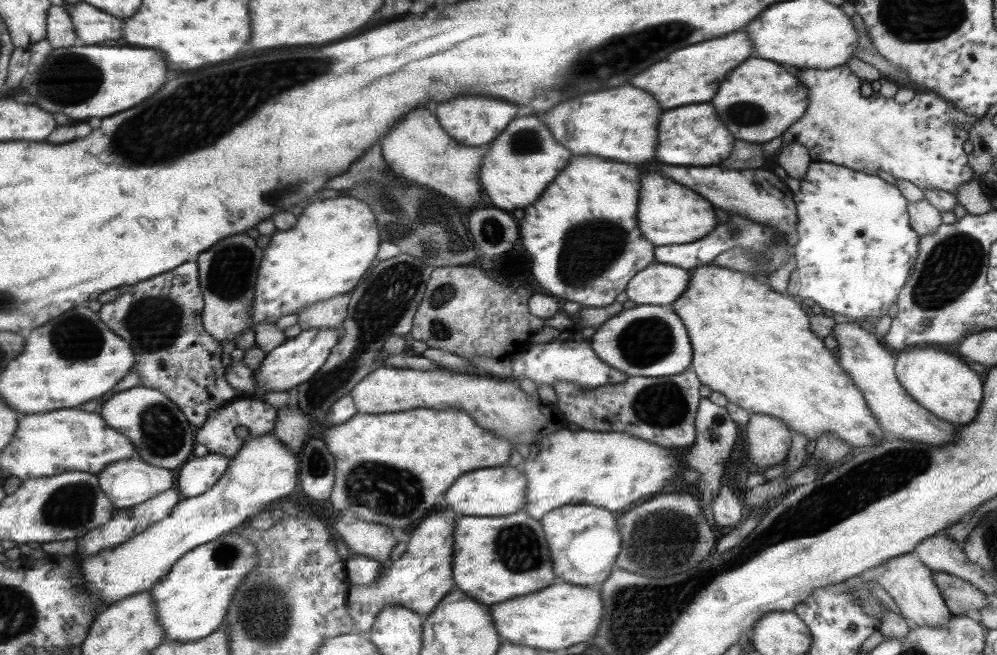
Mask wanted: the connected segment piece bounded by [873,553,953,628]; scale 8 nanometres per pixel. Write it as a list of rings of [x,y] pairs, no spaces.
[[[914,553],[890,559],[880,567],[880,573],[873,578],[873,581],[892,596],[892,600],[896,602],[900,612],[911,622],[911,625],[944,627],[952,619],[953,613],[947,606],[942,590],[935,583],[932,569],[920,562]]]

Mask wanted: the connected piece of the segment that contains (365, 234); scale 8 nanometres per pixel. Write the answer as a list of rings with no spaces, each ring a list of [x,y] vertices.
[[[328,198],[311,202],[297,218],[294,228],[278,231],[271,235],[272,240],[263,249],[254,292],[254,307],[250,309],[249,328],[263,323],[276,323],[282,316],[295,314],[306,304],[316,304],[338,295],[352,292],[359,286],[362,276],[372,266],[378,253],[380,239],[376,228],[376,214],[371,205],[356,198]]]

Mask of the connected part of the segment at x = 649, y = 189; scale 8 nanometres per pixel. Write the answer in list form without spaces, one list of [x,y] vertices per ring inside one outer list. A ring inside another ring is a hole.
[[[658,174],[644,176],[644,196],[640,196],[640,228],[644,228],[644,236],[648,236],[653,245],[688,245],[712,232],[714,226],[714,208],[700,194]]]

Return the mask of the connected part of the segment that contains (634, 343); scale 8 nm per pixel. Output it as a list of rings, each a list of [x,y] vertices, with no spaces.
[[[645,304],[623,310],[596,329],[590,341],[600,359],[627,376],[677,375],[692,364],[693,348],[688,331],[671,307]]]

